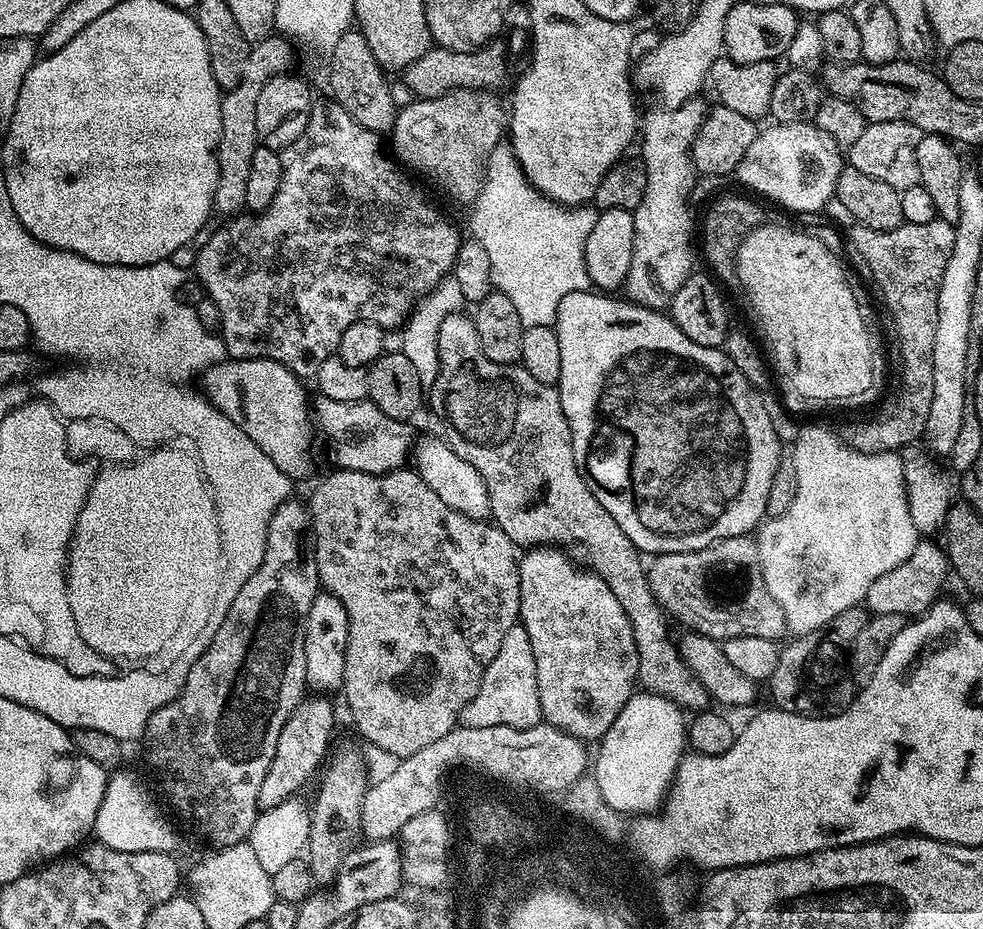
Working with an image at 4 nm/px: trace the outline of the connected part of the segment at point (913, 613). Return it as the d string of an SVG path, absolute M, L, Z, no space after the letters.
M924 538L917 544L914 554L910 554L910 558L906 558L906 562L902 562L902 566L894 566L894 570L890 570L886 574L882 574L882 578L877 578L870 586L870 590L865 594L863 603L866 605L867 611L872 616L881 616L882 614L898 614L905 618L919 618L941 599L944 588L944 579L950 576L950 565L948 562L947 551L939 543L935 544L935 539Z

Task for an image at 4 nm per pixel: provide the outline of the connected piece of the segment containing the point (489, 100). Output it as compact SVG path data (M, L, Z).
M459 88L433 100L413 99L396 113L390 133L395 159L405 169L421 172L426 179L433 180L450 199L467 206L475 205L484 186L484 170L488 167L490 154L502 143L506 134L506 108L500 105L496 96L499 95L495 91L483 88Z

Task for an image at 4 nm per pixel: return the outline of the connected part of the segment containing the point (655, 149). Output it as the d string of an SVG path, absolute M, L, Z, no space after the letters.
M693 98L686 101L684 104L680 104L675 109L661 108L662 110L656 110L649 114L648 117L643 117L642 120L642 140L644 136L644 153L642 153L642 159L644 161L644 169L648 177L646 178L646 194L642 194L642 202L638 202L638 206L632 212L634 218L634 254L630 258L630 270L628 271L628 279L624 281L622 288L625 292L627 299L631 300L633 304L641 304L647 308L655 308L657 310L664 310L669 307L674 298L674 294L678 294L680 287L686 282L686 278L691 276L694 269L697 267L696 256L698 260L698 220L692 217L692 208L688 205L688 199L692 196L692 187L695 186L696 180L698 181L698 173L696 167L692 165L692 143L702 122L706 115L706 104L703 104L703 99Z

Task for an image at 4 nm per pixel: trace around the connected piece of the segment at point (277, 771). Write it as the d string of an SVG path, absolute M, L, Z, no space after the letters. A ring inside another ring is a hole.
M320 694L309 695L301 700L290 718L286 718L286 726L282 726L282 734L278 734L278 750L274 750L274 762L270 762L270 770L266 770L262 790L258 792L258 806L261 810L276 807L303 793L302 790L311 782L312 775L321 771L329 755L328 743L332 740L332 727L336 724L336 712L332 709L331 702L323 698L325 697Z

